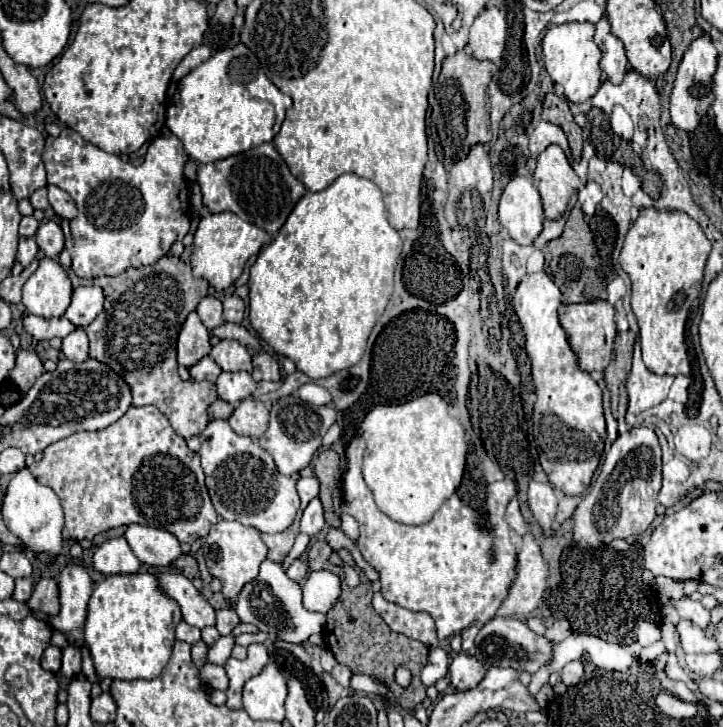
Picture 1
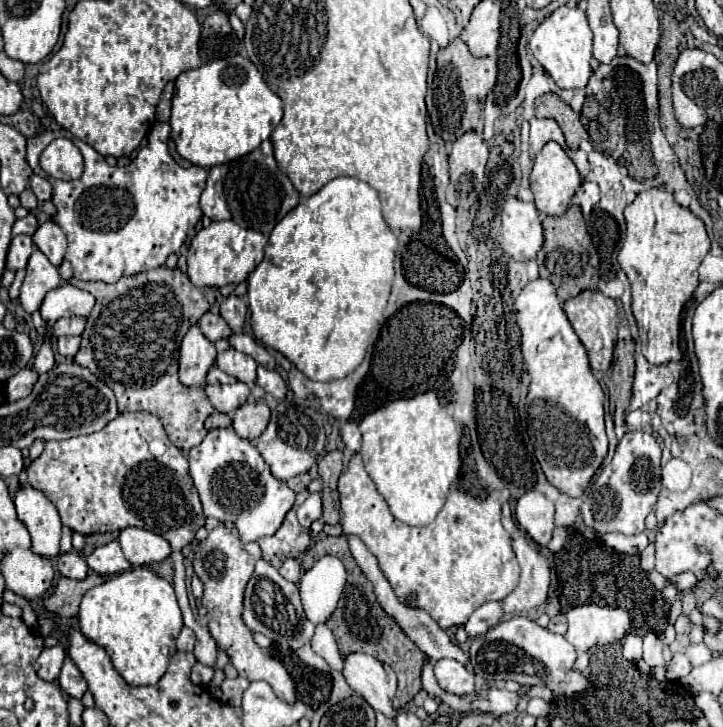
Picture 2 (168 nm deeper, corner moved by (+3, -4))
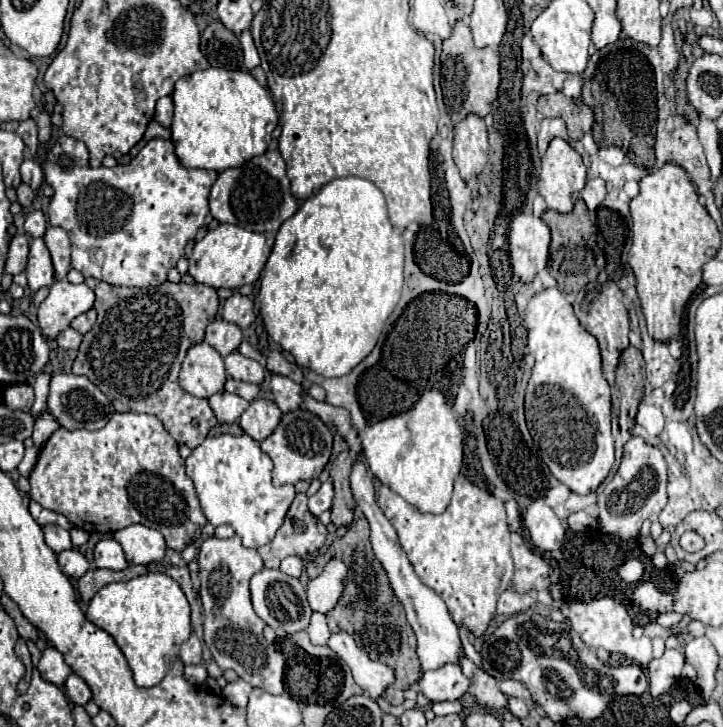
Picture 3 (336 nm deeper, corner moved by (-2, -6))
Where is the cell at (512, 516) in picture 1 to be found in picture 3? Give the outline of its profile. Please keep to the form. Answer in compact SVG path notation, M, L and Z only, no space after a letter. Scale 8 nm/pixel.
M507 500L505 508L507 508L509 528L511 528L513 532L521 532L521 516L519 516L519 510L517 510L517 502L515 502L515 500Z

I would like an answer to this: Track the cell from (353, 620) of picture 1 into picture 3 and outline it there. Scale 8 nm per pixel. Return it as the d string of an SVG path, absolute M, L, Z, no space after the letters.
M365 518L353 522L349 526L349 530L337 538L329 550L317 558L313 558L307 564L307 574L309 578L315 578L321 568L325 566L325 562L329 562L333 556L341 558L347 568L349 568L349 578L345 584L345 592L339 598L337 606L327 614L327 622L331 632L349 632L353 636L353 640L357 642L357 646L371 658L371 660L379 660L389 664L395 670L395 682L387 688L385 692L385 700L393 706L403 704L403 692L409 690L413 684L417 684L417 680L421 678L421 668L419 668L419 660L417 660L417 642L415 642L415 634L409 628L409 622L405 620L405 612L401 602L397 600L397 596L393 594L389 580L385 576L385 570L381 568L379 560L375 558L373 550L371 550L371 542L369 542L369 522Z

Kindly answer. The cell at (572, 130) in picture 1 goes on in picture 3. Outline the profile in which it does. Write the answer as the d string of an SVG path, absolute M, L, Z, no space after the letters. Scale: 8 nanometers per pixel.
M561 92L541 96L539 102L537 102L537 110L547 118L551 118L551 116L563 118L565 124L567 124L567 132L569 132L571 140L583 138L583 134L587 134L593 126L591 108L585 106L581 100L567 98Z

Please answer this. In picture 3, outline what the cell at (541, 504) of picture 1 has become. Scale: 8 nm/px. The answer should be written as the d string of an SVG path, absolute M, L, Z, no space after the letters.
M537 498L529 504L523 524L529 530L533 546L537 546L541 552L551 552L563 544L565 528L543 498Z

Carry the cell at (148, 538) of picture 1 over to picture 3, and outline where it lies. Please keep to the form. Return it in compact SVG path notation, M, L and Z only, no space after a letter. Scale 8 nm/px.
M131 524L123 530L117 530L113 538L123 546L129 564L145 566L151 562L161 562L167 552L167 544L161 532L141 524Z

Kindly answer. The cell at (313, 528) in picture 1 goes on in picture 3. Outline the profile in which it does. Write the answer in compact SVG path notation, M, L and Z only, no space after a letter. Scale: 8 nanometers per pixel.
M323 482L319 492L309 498L309 512L313 516L319 516L321 512L329 510L331 504L333 504L333 486L331 486L331 482Z

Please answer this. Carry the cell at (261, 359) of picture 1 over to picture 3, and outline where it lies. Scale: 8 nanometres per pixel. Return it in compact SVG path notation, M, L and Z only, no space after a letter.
M277 374L271 376L271 392L273 392L273 400L281 412L295 410L303 402L301 384L297 384L285 376L277 376Z

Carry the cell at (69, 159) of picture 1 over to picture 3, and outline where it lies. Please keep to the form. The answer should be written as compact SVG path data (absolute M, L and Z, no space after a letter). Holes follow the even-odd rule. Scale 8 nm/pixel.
M61 134L55 144L45 150L43 160L45 182L55 190L47 216L51 226L67 230L71 238L71 266L79 270L85 278L97 278L113 286L151 286L167 280L167 270L177 264L183 256L185 244L195 238L201 226L211 224L213 216L209 212L209 190L217 178L215 170L191 170L185 168L177 156L175 146L169 140L149 140L145 148L129 162L115 168L91 168L89 150L81 140ZM59 154L69 154L75 162L73 168L63 170L57 164Z

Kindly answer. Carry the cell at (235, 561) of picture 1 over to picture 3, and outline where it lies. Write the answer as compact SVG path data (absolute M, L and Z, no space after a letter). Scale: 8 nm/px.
M211 536L199 548L199 578L201 578L201 602L203 602L203 638L221 670L235 670L239 678L247 680L271 694L285 692L285 658L273 646L267 648L263 638L263 620L251 608L249 580L263 568L263 560L257 550L245 548L239 536L227 540Z

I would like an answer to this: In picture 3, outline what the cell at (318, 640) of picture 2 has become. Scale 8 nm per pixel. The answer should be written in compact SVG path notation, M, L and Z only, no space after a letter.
M315 612L315 614L311 616L311 624L309 624L307 632L309 632L309 638L311 638L311 642L313 642L315 646L327 646L329 636L331 636L331 630L329 630L327 620L325 620L323 614Z

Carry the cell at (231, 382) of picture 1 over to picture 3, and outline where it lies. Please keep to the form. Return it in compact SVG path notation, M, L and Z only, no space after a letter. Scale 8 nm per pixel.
M217 392L209 398L209 404L217 416L219 422L231 424L237 422L239 416L247 410L249 402L237 394L229 394L229 392Z

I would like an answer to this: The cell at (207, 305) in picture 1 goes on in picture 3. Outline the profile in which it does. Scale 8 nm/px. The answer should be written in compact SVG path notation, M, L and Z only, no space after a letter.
M215 318L205 330L205 342L211 344L221 356L235 352L237 346L241 344L241 340L243 340L243 334L241 334L239 326L225 322L221 318Z

